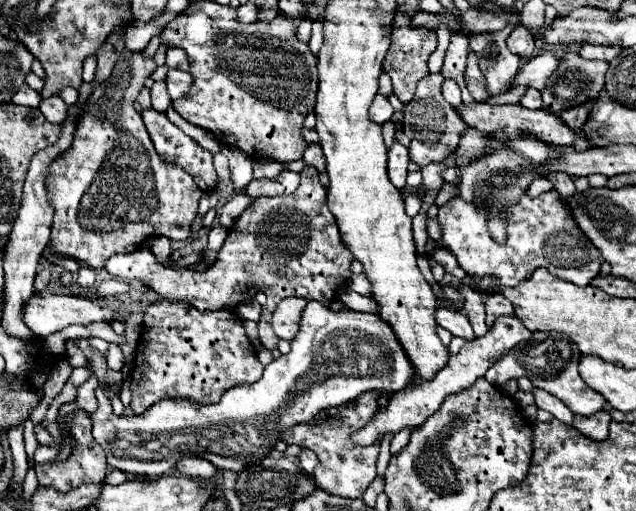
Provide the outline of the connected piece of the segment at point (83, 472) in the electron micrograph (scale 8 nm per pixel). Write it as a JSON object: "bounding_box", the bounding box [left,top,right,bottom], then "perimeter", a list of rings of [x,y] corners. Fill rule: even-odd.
{"bounding_box":[37,411,107,491],"perimeter":[[[79,411],[77,417],[73,419],[73,435],[77,439],[77,447],[73,451],[73,455],[69,455],[65,461],[61,463],[43,463],[37,465],[37,477],[39,477],[39,485],[45,487],[53,487],[57,491],[71,491],[83,483],[101,483],[107,475],[107,461],[105,461],[105,451],[93,441],[91,437],[91,421],[87,417],[87,413]]]}

